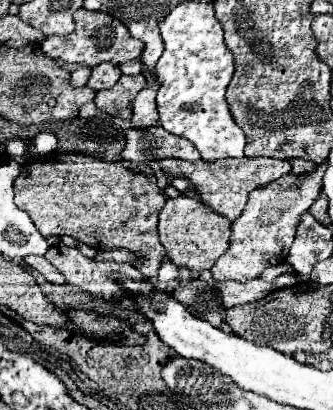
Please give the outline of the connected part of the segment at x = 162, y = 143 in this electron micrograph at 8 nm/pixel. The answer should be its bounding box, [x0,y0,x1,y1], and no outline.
[122,126,200,170]

